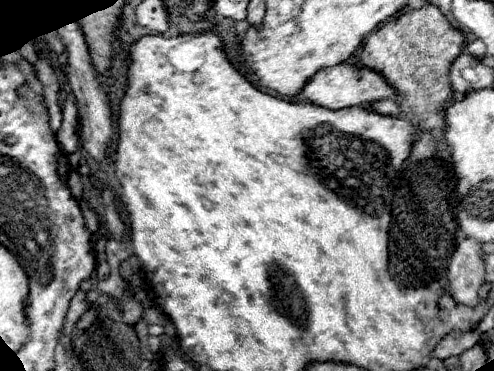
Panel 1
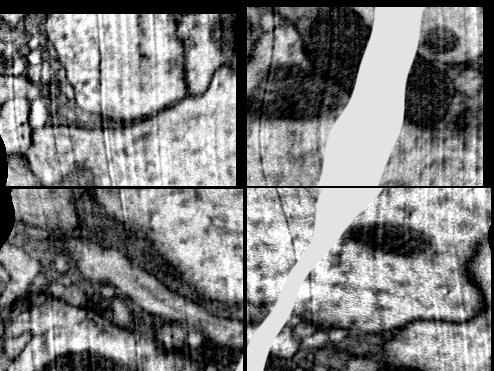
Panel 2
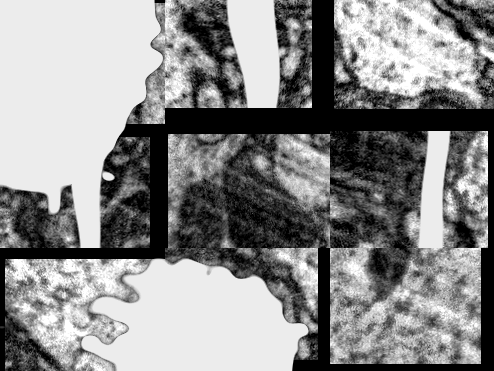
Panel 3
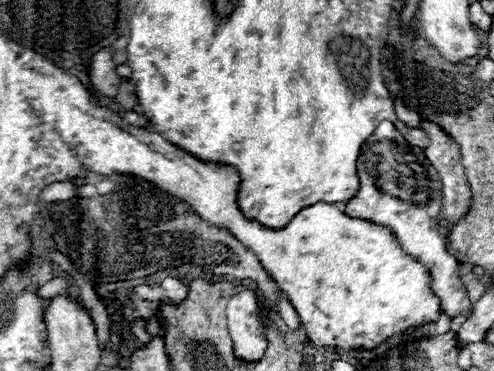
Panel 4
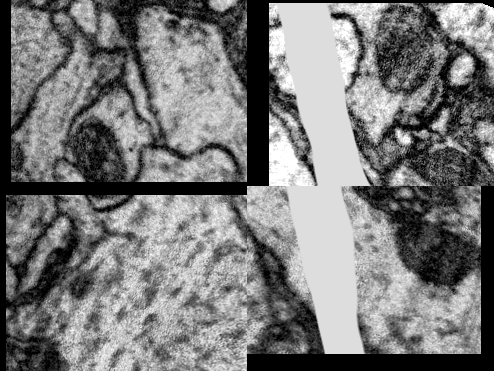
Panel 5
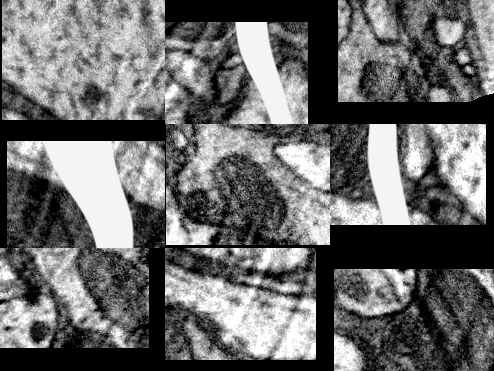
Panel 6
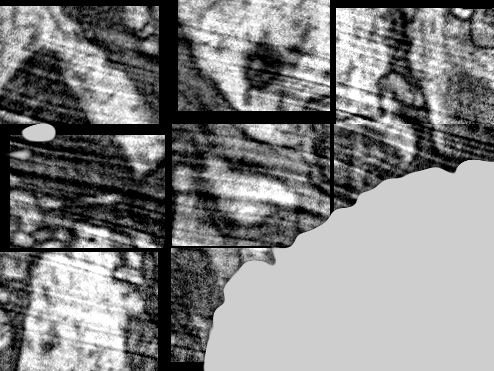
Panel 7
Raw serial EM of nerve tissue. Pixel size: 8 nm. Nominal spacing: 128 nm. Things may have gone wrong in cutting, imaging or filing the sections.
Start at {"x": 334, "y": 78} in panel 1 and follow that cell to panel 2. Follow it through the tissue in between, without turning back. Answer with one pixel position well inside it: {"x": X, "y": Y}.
{"x": 198, "y": 30}

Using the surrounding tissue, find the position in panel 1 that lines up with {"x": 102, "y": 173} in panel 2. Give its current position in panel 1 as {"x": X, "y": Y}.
{"x": 182, "y": 93}

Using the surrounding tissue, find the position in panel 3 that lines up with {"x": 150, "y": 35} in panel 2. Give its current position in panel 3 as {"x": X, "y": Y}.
{"x": 410, "y": 11}

